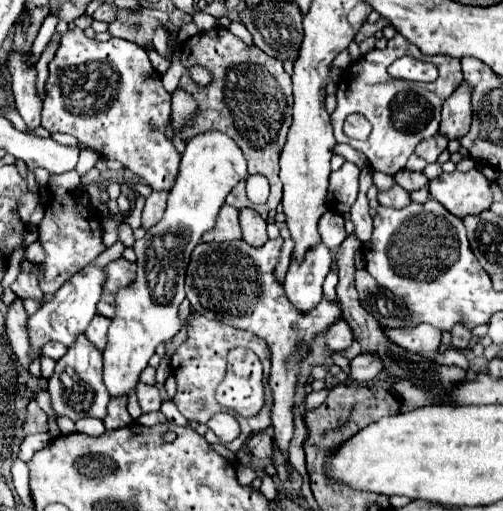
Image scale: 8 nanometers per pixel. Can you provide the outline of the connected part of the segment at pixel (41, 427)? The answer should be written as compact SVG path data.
M35 398L27 406L27 418L23 422L23 432L25 434L47 432L47 414L39 408L39 404L37 404Z

